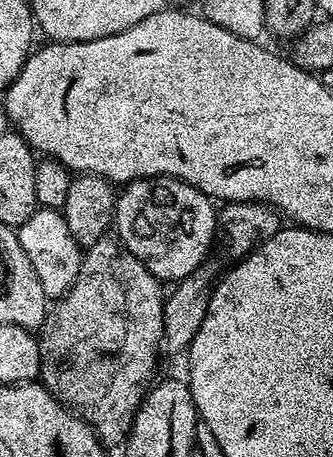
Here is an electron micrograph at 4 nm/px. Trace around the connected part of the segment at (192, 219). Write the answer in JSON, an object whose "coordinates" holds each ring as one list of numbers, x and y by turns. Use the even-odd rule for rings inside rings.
{"coordinates":[[145,177,139,181,129,182,126,190,118,193,118,206,114,208,114,225,117,240,125,245,126,250,136,259,140,259,152,271,152,275,163,283,183,281,189,273,203,268,206,252,210,244,216,241,218,215,216,205,205,193,188,183,178,181,174,177]]}

